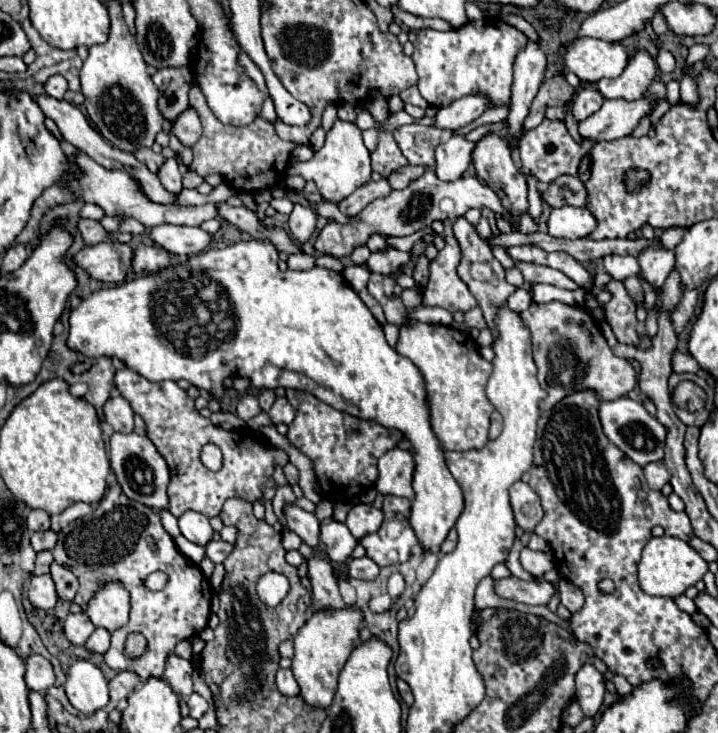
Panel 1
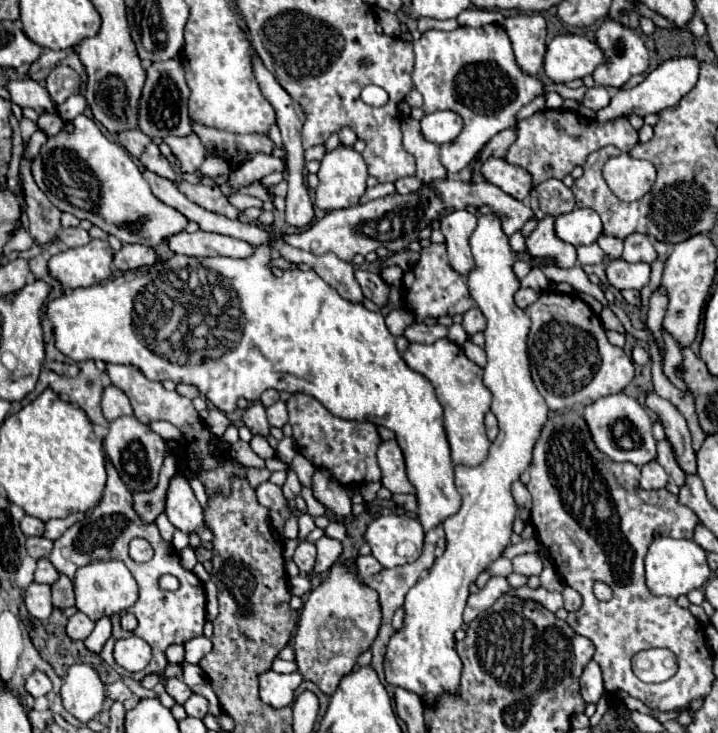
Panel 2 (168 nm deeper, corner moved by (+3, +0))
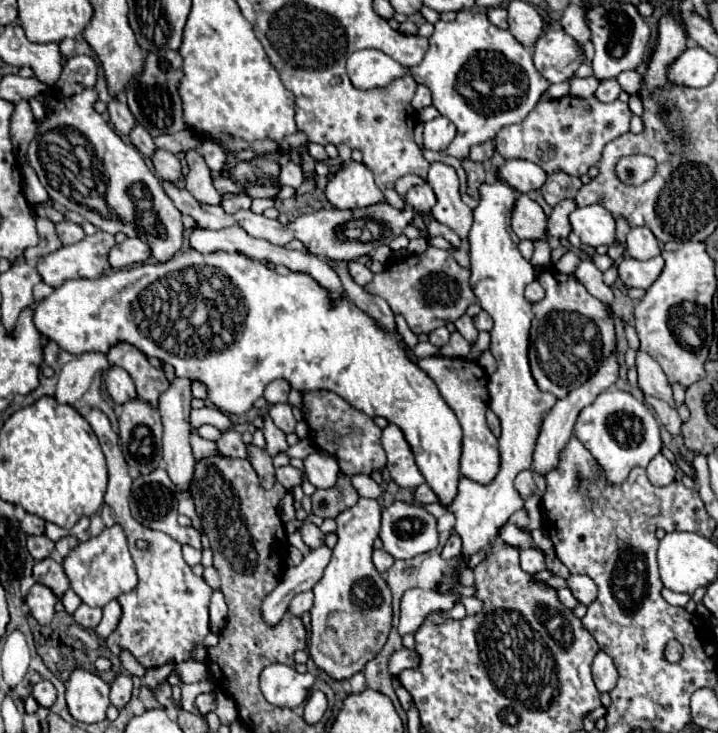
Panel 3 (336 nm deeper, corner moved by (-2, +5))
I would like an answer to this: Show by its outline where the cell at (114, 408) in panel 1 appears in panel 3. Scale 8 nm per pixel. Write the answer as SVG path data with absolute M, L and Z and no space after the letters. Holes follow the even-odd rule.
M111 365L111 367L109 367L105 383L107 383L107 391L111 393L111 397L113 397L113 401L115 401L117 405L123 405L125 401L135 399L135 395L137 395L137 393L135 393L133 379L129 377L127 371L123 371L123 369L117 367L117 365Z

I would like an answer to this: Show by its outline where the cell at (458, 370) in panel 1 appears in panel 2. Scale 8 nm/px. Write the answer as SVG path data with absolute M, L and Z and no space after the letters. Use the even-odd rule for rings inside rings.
M440 338L434 344L416 344L412 342L406 352L402 354L406 364L426 376L438 396L438 402L444 410L444 430L446 438L452 450L454 464L466 464L466 466L478 466L490 448L490 440L484 432L484 414L490 410L492 394L482 382L482 368L472 362L464 350L450 342L448 338Z

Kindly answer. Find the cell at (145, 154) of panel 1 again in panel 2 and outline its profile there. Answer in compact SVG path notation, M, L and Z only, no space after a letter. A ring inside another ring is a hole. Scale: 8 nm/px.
M128 130L128 132L122 132L120 134L120 144L134 156L134 158L140 158L146 144L150 144L150 136L146 136L144 132L140 130Z

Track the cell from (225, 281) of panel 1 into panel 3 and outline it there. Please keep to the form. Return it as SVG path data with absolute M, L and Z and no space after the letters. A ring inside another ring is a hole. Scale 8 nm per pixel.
M189 249L189 251L179 251L171 261L167 263L157 263L157 265L135 265L131 269L121 269L121 271L113 271L109 275L101 275L97 279L69 279L67 283L59 285L57 289L53 289L53 293L49 297L45 297L33 311L33 321L35 321L35 327L37 331L55 341L59 347L63 347L65 351L73 353L73 355L81 355L81 353L87 353L87 351L99 351L99 353L107 353L111 345L115 345L117 341L127 341L131 345L135 345L139 351L143 351L147 357L157 357L165 363L171 363L175 367L175 375L177 377L187 377L187 379L193 379L193 381L201 381L205 383L207 391L209 391L209 399L211 403L227 413L227 415L243 415L247 413L253 403L263 395L265 387L275 381L275 379L287 379L291 383L293 389L305 393L305 391L317 391L317 389L327 389L327 391L333 391L337 393L341 399L345 399L351 407L363 411L365 415L369 417L385 417L387 421L395 423L403 433L405 433L405 439L409 441L413 453L415 453L415 461L417 461L417 467L421 469L425 481L429 483L429 487L437 493L439 501L443 505L449 505L455 495L457 495L457 483L459 483L459 457L461 457L461 425L455 417L455 413L449 409L449 405L441 399L441 393L439 389L435 387L435 383L429 379L429 375L425 371L421 371L405 353L405 347L403 347L403 341L401 341L401 335L397 333L389 333L385 329L379 329L375 325L375 321L365 315L357 305L353 305L351 301L347 299L341 299L341 303L337 303L335 307L329 305L329 293L319 287L309 275L305 273L289 273L289 275L279 275L275 273L273 269L267 269L265 265L261 263L255 263L251 259L247 259L245 255L239 255L239 253L225 253L225 251L215 251L215 253L209 253L209 255L203 255L195 249Z

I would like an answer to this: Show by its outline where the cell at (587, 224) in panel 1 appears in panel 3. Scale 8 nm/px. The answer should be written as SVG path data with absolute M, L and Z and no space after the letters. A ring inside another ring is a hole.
M603 205L577 207L569 215L573 233L589 247L611 245L615 241L615 219Z

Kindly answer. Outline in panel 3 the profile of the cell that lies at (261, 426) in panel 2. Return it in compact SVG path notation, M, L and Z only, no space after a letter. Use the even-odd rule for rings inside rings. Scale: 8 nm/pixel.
M265 417L263 435L265 435L265 441L267 441L267 443L265 443L265 451L267 451L271 457L275 457L277 453L285 453L285 451L289 449L287 441L285 441L285 433L283 433L281 429L277 429L275 423L273 423L269 417Z

